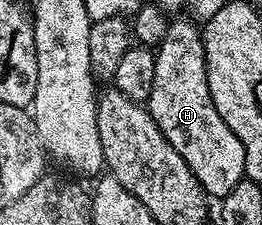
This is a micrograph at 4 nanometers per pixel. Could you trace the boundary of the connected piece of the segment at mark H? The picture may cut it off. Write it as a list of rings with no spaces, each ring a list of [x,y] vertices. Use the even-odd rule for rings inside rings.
[[[172,20],[167,26],[165,39],[155,49],[155,74],[153,75],[153,91],[145,103],[145,108],[163,137],[183,156],[185,163],[193,171],[204,194],[211,199],[221,199],[237,187],[237,183],[245,177],[245,147],[241,147],[241,139],[229,131],[225,119],[217,115],[217,107],[213,107],[213,99],[209,95],[207,68],[205,67],[205,47],[200,26],[194,20]]]

